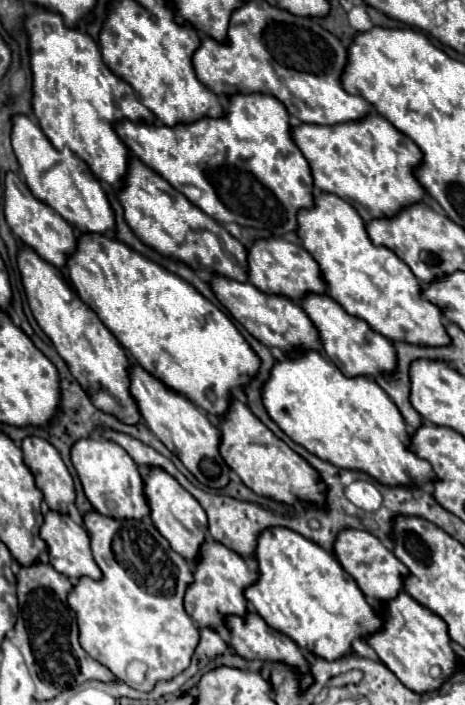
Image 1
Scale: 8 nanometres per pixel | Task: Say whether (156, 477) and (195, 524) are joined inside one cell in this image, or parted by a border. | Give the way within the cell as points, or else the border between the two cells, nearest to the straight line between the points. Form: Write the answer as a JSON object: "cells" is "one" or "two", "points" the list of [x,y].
{"cells":"one","points":[[177,503],[182,516]]}

